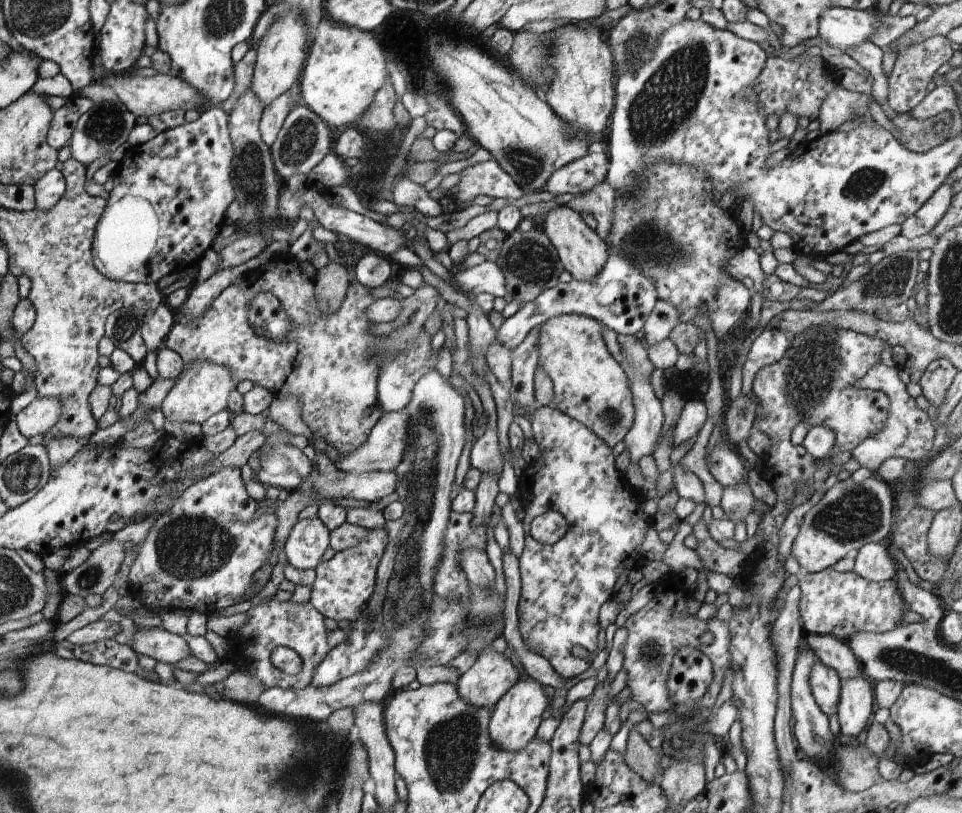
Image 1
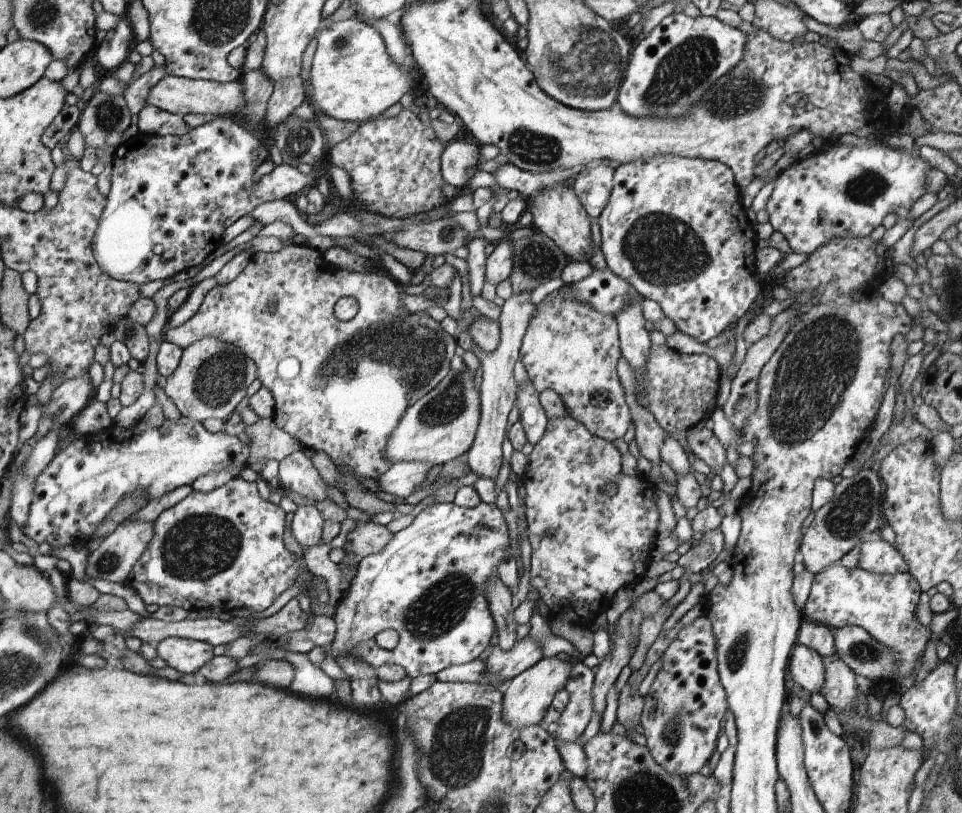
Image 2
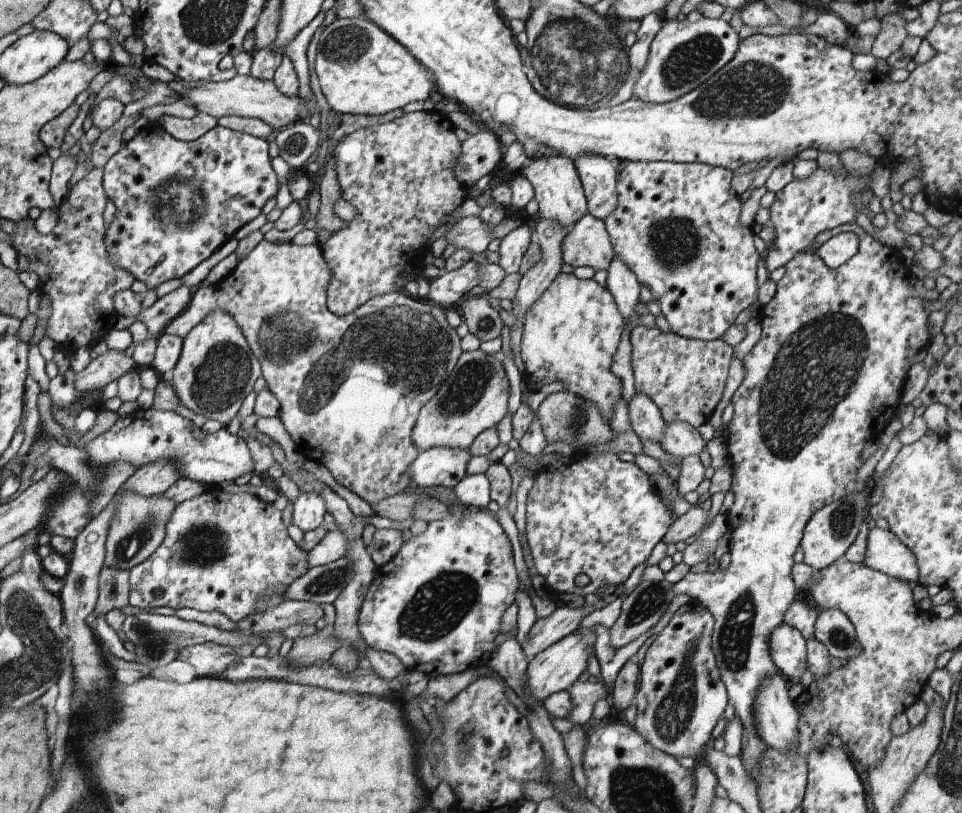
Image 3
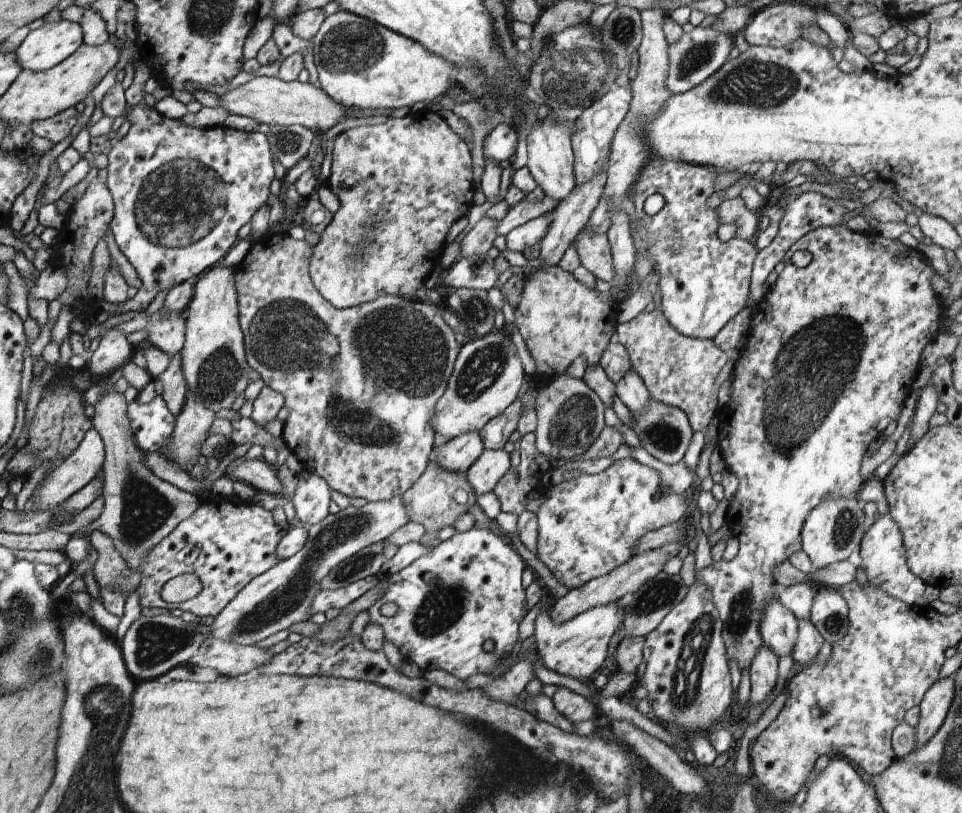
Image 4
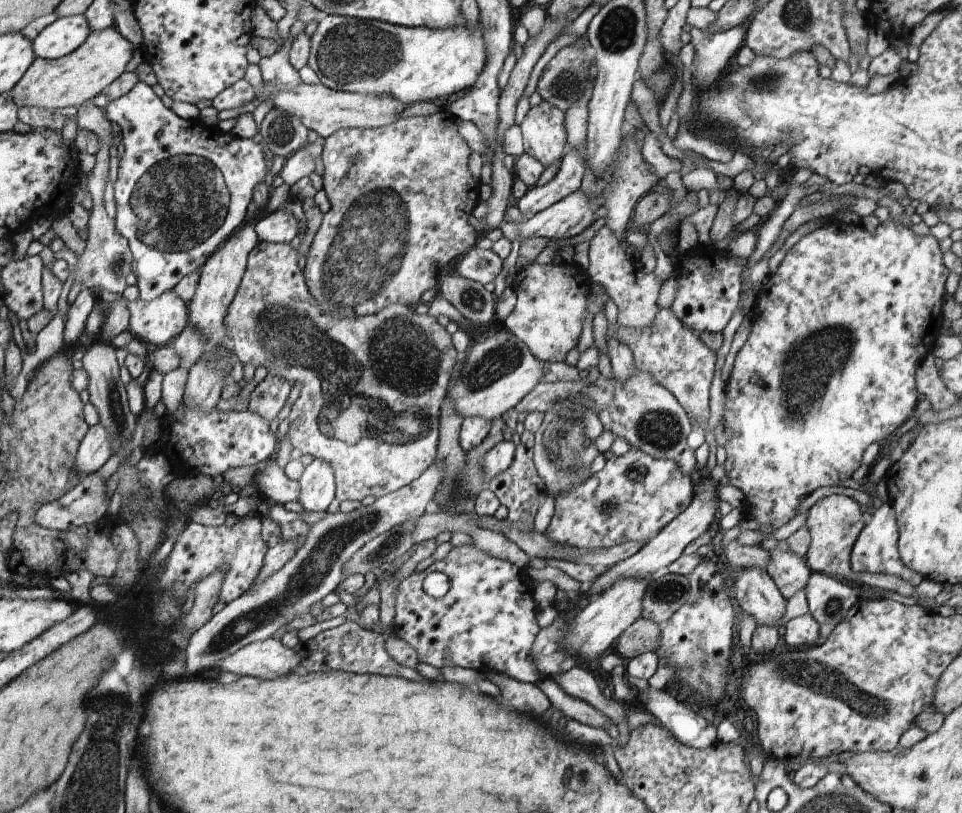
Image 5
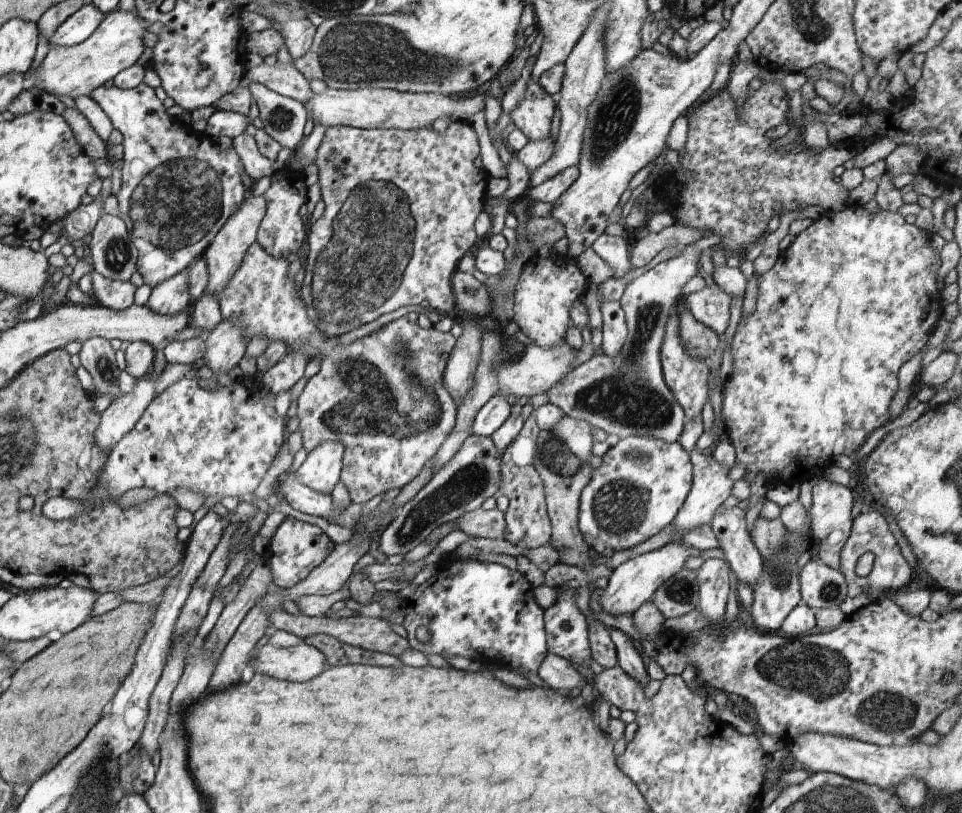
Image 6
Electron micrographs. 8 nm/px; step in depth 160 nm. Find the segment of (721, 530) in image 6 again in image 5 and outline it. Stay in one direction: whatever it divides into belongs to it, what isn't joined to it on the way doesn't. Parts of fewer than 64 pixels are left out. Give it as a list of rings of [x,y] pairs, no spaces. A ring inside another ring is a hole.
[[[742,567],[735,574],[731,590],[741,610],[750,614],[757,624],[778,627],[782,623],[786,600],[766,569]]]

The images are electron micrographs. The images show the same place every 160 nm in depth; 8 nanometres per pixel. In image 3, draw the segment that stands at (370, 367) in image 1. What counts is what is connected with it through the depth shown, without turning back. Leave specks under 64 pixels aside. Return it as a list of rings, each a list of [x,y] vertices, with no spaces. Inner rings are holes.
[[[262,239],[256,245],[256,248],[253,248],[252,252],[246,258],[243,258],[236,265],[235,269],[222,281],[211,286],[200,285],[194,289],[193,297],[188,308],[176,316],[176,318],[173,318],[163,328],[160,334],[154,335],[147,332],[147,339],[157,340],[157,336],[160,337],[162,334],[178,335],[184,338],[198,323],[201,323],[209,315],[210,311],[220,307],[232,313],[239,327],[242,329],[242,334],[246,337],[251,351],[260,363],[261,376],[263,376],[266,382],[266,388],[272,391],[274,396],[279,400],[278,415],[280,415],[282,424],[293,440],[295,446],[293,455],[301,455],[306,460],[314,460],[324,464],[338,484],[345,486],[348,490],[351,490],[372,506],[390,497],[399,495],[408,486],[412,486],[411,467],[419,455],[419,448],[413,441],[413,428],[422,407],[436,396],[436,393],[445,383],[452,370],[454,370],[456,362],[458,362],[458,357],[463,352],[460,347],[461,338],[458,337],[456,329],[448,325],[448,321],[446,321],[446,310],[444,308],[434,302],[430,302],[426,298],[418,298],[416,295],[411,295],[402,290],[375,296],[367,300],[354,312],[344,316],[336,316],[327,307],[327,288],[330,277],[331,272],[322,256],[319,244],[298,246],[292,241],[278,244]],[[356,362],[370,362],[370,364],[376,364],[378,368],[372,368],[372,372],[374,372],[372,380],[356,380],[354,382],[354,388],[350,388],[350,386],[344,388],[344,384],[348,382],[350,370],[356,366]]]

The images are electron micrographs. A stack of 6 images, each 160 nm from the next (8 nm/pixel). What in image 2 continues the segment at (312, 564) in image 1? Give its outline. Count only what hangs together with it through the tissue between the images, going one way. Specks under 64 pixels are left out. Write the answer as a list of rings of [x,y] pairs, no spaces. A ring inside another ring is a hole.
[[[312,504],[299,506],[294,518],[292,518],[292,533],[300,545],[309,548],[310,546],[322,544],[324,532],[324,516]]]

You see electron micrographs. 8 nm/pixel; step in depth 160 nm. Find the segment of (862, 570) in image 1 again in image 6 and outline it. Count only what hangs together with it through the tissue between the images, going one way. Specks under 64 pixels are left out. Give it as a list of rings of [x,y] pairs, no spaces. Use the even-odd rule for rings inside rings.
[[[865,510],[853,520],[850,536],[840,551],[839,571],[845,576],[847,582],[847,593],[840,603],[839,609],[847,617],[858,609],[864,608],[870,601],[885,597],[887,592],[899,591],[906,588],[910,583],[914,570],[908,565],[900,551],[896,538],[886,518],[876,510]],[[872,552],[874,562],[870,573],[861,577],[856,574],[856,562],[862,554]]]

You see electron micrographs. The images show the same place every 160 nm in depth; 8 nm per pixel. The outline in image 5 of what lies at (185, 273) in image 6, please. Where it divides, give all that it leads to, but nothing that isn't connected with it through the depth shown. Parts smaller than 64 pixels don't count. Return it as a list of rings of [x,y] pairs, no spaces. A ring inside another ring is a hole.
[[[166,291],[149,301],[127,302],[131,317],[129,318],[128,331],[133,337],[137,337],[150,348],[159,344],[166,344],[172,338],[176,338],[189,326],[189,307],[185,300],[182,300],[176,293]]]

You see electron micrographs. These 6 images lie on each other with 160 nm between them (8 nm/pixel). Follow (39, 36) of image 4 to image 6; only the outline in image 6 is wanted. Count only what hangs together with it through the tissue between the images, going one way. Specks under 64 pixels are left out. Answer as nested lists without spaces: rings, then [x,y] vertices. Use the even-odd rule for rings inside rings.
[[[88,2],[67,18],[50,40],[50,45],[74,46],[83,43],[104,22],[103,12]]]

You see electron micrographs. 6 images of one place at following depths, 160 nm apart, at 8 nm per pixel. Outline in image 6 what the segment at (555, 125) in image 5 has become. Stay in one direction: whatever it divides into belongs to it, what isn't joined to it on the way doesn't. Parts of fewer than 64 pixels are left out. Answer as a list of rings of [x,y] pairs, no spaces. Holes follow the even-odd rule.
[[[531,74],[524,98],[510,113],[516,129],[520,129],[529,141],[542,140],[549,136],[554,112],[556,104],[551,94],[546,92]]]

